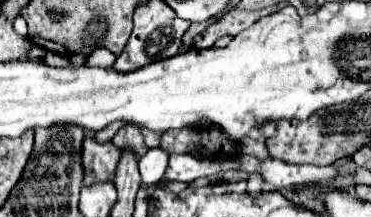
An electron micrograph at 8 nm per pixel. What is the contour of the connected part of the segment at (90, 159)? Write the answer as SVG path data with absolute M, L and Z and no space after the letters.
M86 134L82 142L82 184L92 186L96 182L114 182L116 178L116 168L120 162L120 150L112 144L96 144L90 136Z

